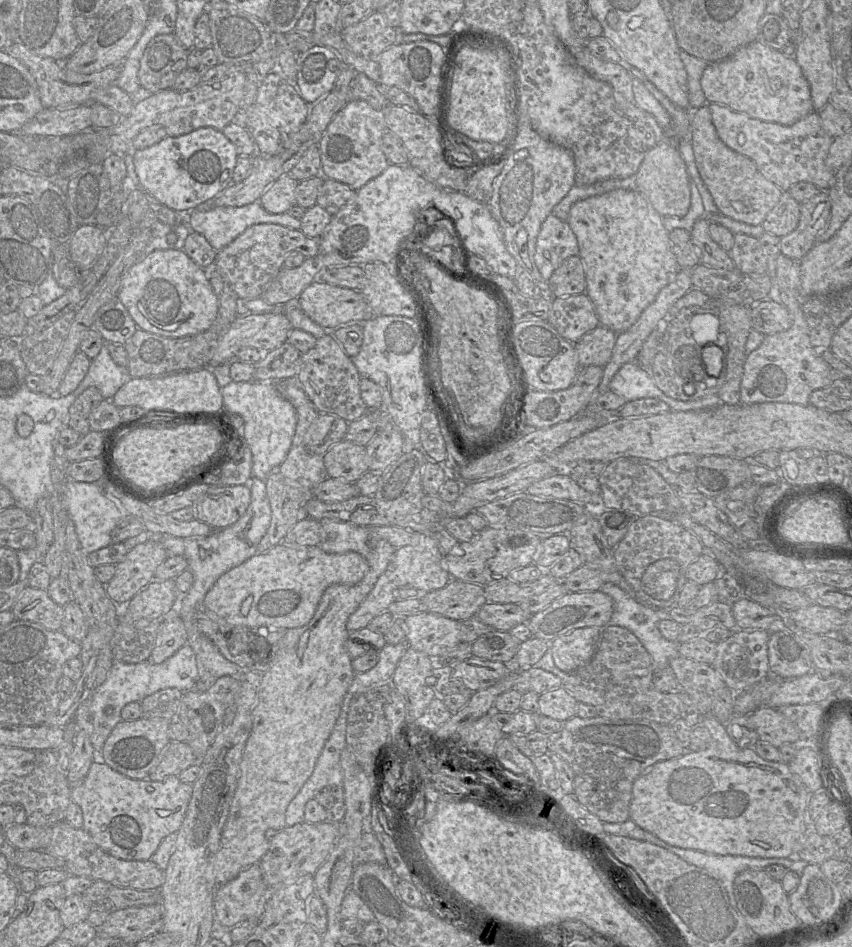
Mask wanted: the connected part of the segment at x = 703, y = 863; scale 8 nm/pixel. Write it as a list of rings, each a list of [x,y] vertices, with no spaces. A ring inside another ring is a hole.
[[[671,846],[671,852],[696,867],[715,874],[725,887],[729,899],[735,899],[733,884],[736,876],[747,869],[765,870],[770,865],[781,865],[801,876],[808,862],[795,858],[756,858],[747,856],[716,855]]]

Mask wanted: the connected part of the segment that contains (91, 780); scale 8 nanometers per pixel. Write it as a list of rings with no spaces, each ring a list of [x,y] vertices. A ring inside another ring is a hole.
[[[96,758],[96,761],[94,761],[90,769],[88,771],[88,774],[84,778],[82,782],[79,784],[76,784],[71,787],[71,799],[74,801],[77,805],[80,806],[83,813],[83,828],[90,834],[94,842],[105,852],[111,854],[114,857],[124,859],[124,860],[149,860],[151,859],[152,855],[155,853],[157,848],[159,847],[162,840],[173,833],[177,833],[179,828],[181,827],[184,816],[188,807],[188,804],[190,802],[191,796],[193,793],[193,785],[190,783],[184,783],[182,782],[178,776],[169,776],[166,779],[162,781],[151,781],[149,779],[132,779],[116,770],[111,768],[108,764],[106,764],[104,761]],[[151,786],[154,790],[153,792],[149,793],[147,791],[147,787]]]

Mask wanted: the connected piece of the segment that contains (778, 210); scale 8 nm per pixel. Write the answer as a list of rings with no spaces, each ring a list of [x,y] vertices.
[[[783,191],[774,208],[768,213],[762,227],[764,231],[783,237],[794,231],[800,219],[800,203],[789,191]]]

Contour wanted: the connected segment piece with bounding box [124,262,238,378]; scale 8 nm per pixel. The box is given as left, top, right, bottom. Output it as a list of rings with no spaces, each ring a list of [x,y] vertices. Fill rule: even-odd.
[[[213,262],[204,268],[205,276],[218,300],[218,312],[214,323],[207,330],[181,338],[159,336],[137,328],[134,335],[124,344],[128,356],[128,374],[134,378],[167,376],[182,371],[207,368],[220,337],[238,316],[238,297],[228,280],[223,277]]]

